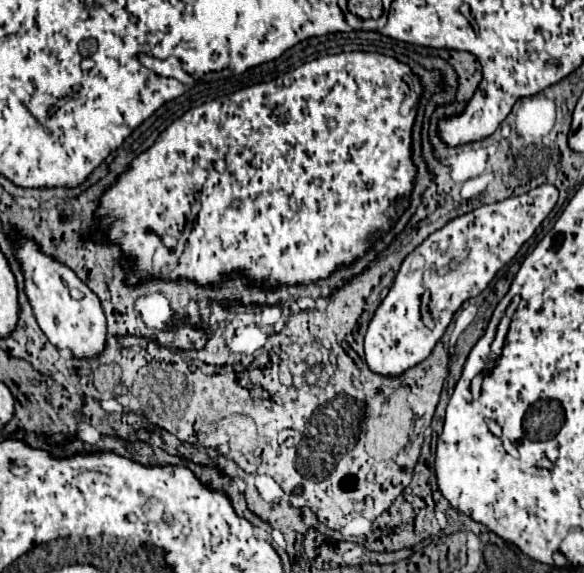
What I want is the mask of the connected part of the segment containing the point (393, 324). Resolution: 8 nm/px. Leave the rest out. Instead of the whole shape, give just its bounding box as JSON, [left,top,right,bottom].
[364,184,558,376]

